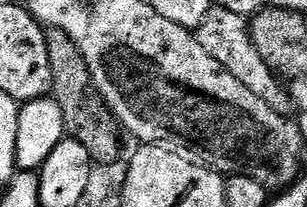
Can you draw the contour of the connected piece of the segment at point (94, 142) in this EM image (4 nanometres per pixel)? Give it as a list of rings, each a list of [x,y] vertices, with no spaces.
[[[49,28],[47,32],[45,32],[44,38],[46,39],[46,51],[50,55],[50,75],[52,76],[52,88],[50,93],[58,103],[58,107],[62,107],[65,134],[67,134],[71,140],[82,143],[82,147],[86,147],[86,151],[90,151],[90,155],[95,164],[102,165],[119,162],[122,157],[122,155],[120,155],[122,126],[120,122],[117,121],[116,116],[110,111],[110,107],[106,107],[102,95],[92,88],[90,67],[86,67],[86,59],[82,59],[82,51],[78,51],[74,39],[70,39],[70,35],[66,35],[66,31],[62,31],[61,29]]]

